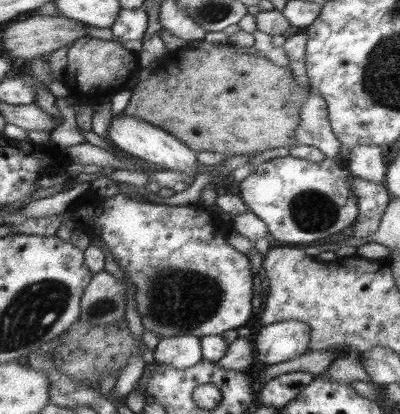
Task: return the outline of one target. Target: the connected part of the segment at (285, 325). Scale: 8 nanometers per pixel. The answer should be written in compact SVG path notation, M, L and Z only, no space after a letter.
M291 320L264 325L255 336L254 364L265 366L303 355L308 350L310 329Z

